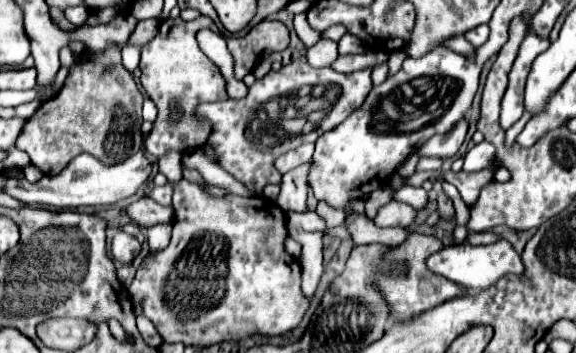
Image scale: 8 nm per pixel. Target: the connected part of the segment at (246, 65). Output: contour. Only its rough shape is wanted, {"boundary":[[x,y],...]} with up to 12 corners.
{"boundary":[[261,21],[245,37],[227,37],[235,79],[253,71],[265,51],[289,45],[281,21]]}

